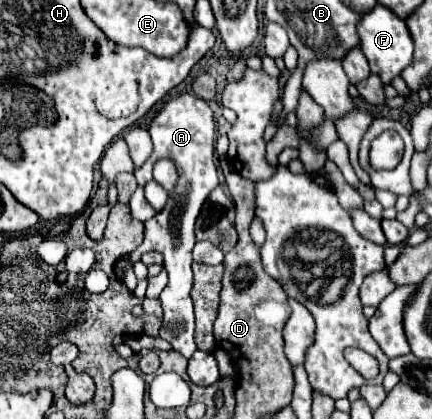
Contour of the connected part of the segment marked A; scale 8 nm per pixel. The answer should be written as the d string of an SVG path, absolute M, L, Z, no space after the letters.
M182 94L170 100L150 124L150 136L154 142L154 152L150 160L146 160L144 166L134 170L134 176L138 178L140 186L146 186L146 182L152 180L152 166L160 158L172 160L178 170L178 186L174 190L174 196L168 198L162 212L158 212L154 218L150 218L144 224L146 226L144 242L130 254L130 260L136 262L144 252L150 250L164 254L164 266L168 270L170 280L159 296L164 308L164 324L160 330L160 338L168 340L174 346L174 350L180 352L184 358L190 358L198 350L194 342L194 304L190 298L190 290L192 290L190 264L192 264L192 248L196 244L194 222L210 192L219 185L217 168L214 166L214 128L216 124L212 118L212 108L202 98L194 94Z

